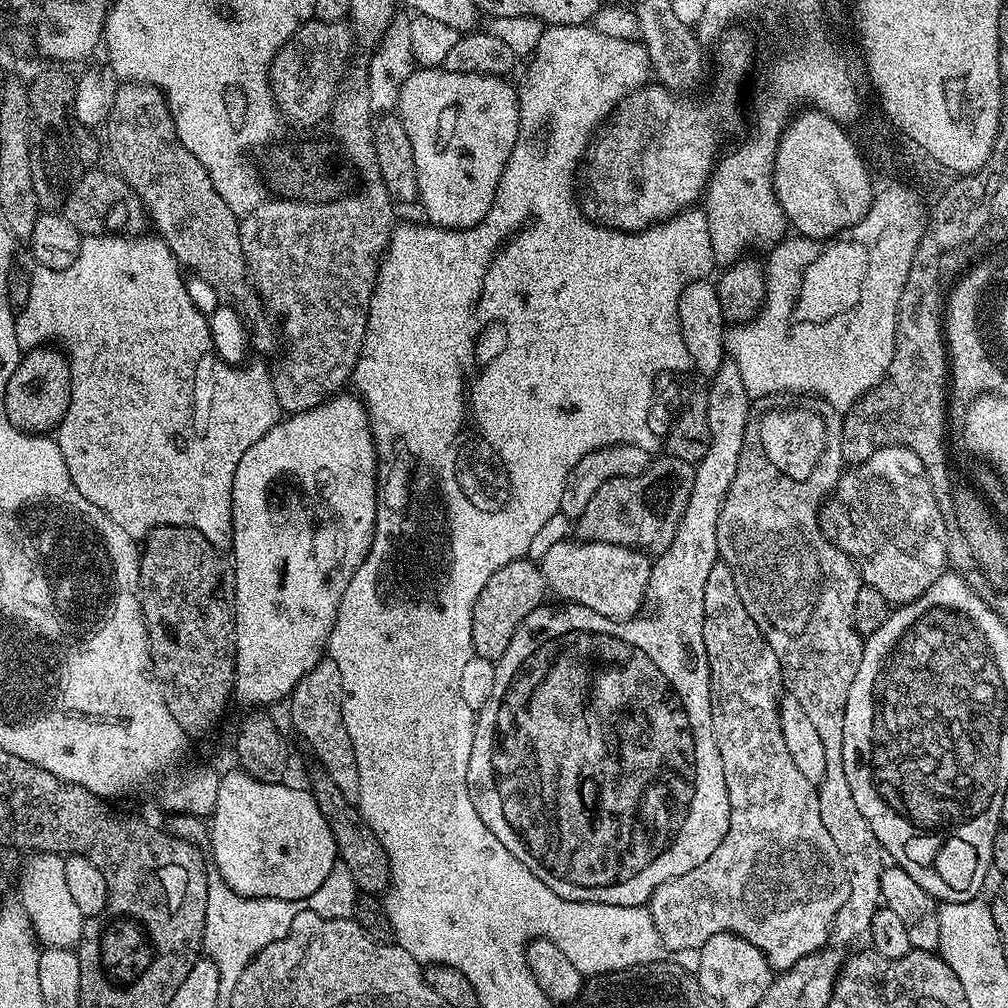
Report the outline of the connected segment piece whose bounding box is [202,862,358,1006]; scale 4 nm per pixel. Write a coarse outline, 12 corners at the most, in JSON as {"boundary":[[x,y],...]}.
{"boundary":[[337,862],[303,900],[246,898],[208,881],[203,951],[218,1002],[242,970],[307,911],[347,920],[358,889]]}

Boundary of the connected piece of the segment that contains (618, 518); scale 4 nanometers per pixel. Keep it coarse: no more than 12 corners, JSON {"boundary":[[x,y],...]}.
{"boundary":[[660,455],[602,482],[583,541],[645,554],[674,542],[696,469]]}

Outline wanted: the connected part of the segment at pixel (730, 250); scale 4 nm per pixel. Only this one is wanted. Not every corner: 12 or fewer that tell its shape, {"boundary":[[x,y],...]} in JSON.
{"boundary":[[733,147],[702,197],[712,259],[768,250],[790,225],[772,148]]}

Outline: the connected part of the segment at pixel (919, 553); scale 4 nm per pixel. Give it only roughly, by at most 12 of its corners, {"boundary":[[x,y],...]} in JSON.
{"boundary":[[878,449],[826,504],[835,547],[892,606],[949,567],[919,451]]}

